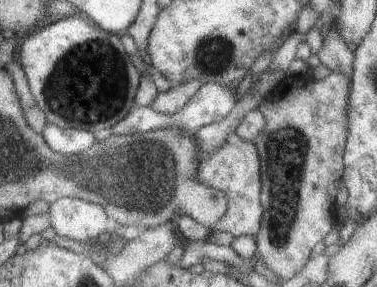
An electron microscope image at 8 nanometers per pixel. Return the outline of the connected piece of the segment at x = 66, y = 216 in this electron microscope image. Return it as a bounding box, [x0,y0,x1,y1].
[49,197,114,243]

